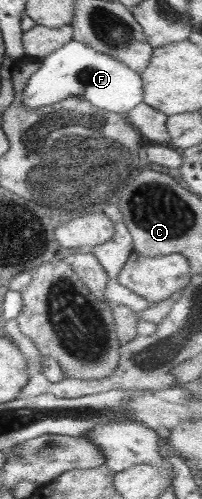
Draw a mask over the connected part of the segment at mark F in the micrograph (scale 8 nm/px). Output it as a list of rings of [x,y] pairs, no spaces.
[[[72,40],[42,58],[41,66],[26,82],[20,101],[28,108],[41,108],[70,96],[82,96],[97,108],[125,116],[134,106],[143,102],[142,76],[113,57],[97,53],[90,46]]]

